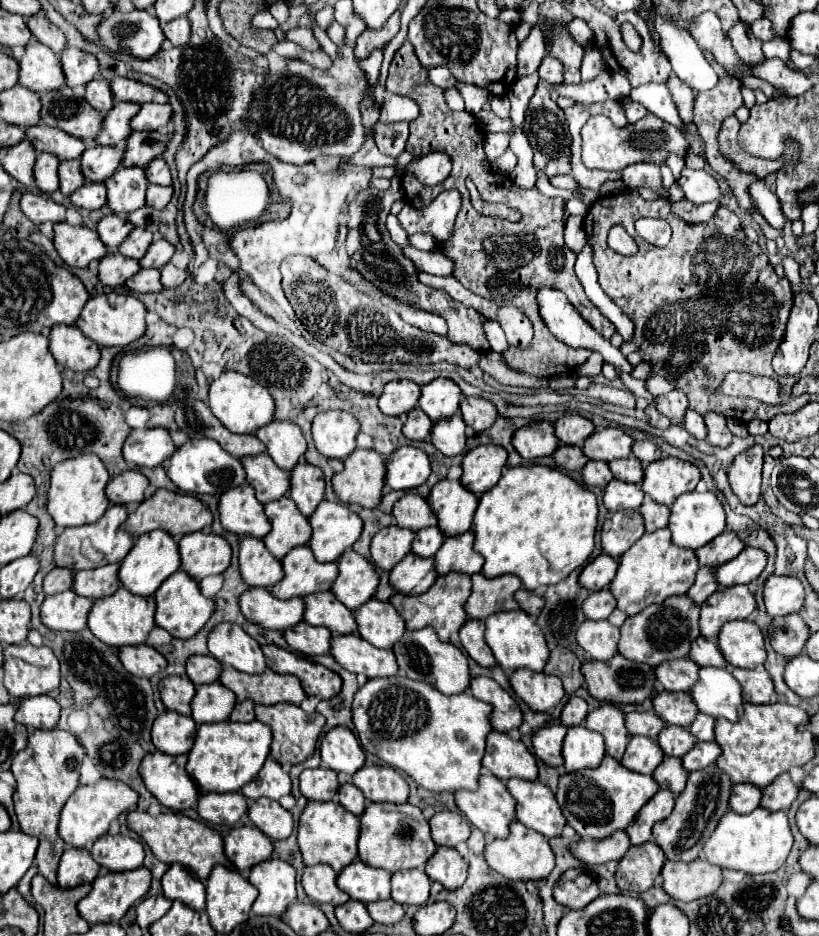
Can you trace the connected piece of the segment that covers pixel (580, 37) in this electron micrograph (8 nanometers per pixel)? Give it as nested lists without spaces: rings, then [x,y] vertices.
[[[582,20],[570,22],[568,28],[570,28],[570,34],[574,36],[576,42],[580,42],[580,44],[590,44],[590,42],[592,42],[592,30],[590,30],[588,24],[584,24]]]

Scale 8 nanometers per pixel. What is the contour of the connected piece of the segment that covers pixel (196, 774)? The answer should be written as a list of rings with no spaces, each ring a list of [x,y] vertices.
[[[210,722],[200,724],[196,742],[188,752],[188,774],[196,780],[202,792],[238,792],[244,784],[258,776],[264,760],[270,754],[272,730],[266,724],[254,722]]]

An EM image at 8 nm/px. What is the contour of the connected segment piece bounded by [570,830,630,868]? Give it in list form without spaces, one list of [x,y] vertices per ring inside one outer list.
[[[624,830],[614,832],[612,836],[608,836],[604,840],[580,840],[570,846],[572,854],[578,860],[582,860],[588,868],[606,864],[610,860],[620,860],[620,856],[624,856],[624,852],[628,852],[628,848],[630,848],[630,840]]]

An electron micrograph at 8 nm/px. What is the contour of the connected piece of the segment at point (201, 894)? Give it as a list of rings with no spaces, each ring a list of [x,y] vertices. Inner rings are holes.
[[[170,864],[168,872],[162,876],[162,894],[168,900],[180,900],[192,910],[204,910],[206,888],[196,878],[196,874],[182,864]]]

